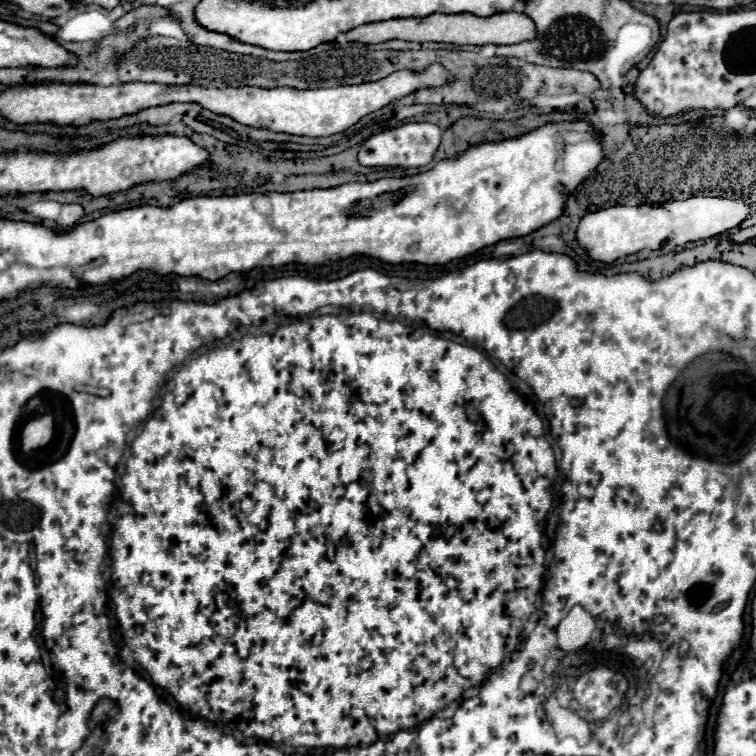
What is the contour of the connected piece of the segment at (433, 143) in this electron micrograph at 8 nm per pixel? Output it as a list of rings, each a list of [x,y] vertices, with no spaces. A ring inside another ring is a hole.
[[[407,123],[399,128],[391,128],[379,134],[373,134],[363,142],[359,150],[359,162],[363,166],[399,166],[399,168],[419,168],[433,160],[441,144],[442,130],[431,123]]]

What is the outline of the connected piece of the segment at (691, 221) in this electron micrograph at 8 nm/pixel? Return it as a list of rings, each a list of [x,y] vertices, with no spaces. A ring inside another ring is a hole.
[[[693,196],[687,200],[665,202],[661,206],[651,206],[651,204],[611,206],[591,212],[589,216],[583,216],[575,232],[575,240],[591,260],[611,264],[617,258],[637,254],[645,248],[657,250],[665,242],[673,246],[685,246],[689,242],[713,238],[725,230],[739,226],[747,216],[749,216],[749,206],[741,204],[741,200],[709,198],[709,196]]]

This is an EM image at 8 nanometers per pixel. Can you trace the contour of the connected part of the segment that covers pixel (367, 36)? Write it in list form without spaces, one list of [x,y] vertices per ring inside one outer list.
[[[499,12],[489,18],[469,16],[469,14],[433,14],[425,18],[401,18],[385,20],[373,24],[361,24],[345,34],[349,42],[379,44],[387,40],[409,40],[409,42],[451,42],[451,44],[517,44],[521,40],[531,40],[535,36],[533,22],[525,14]]]

